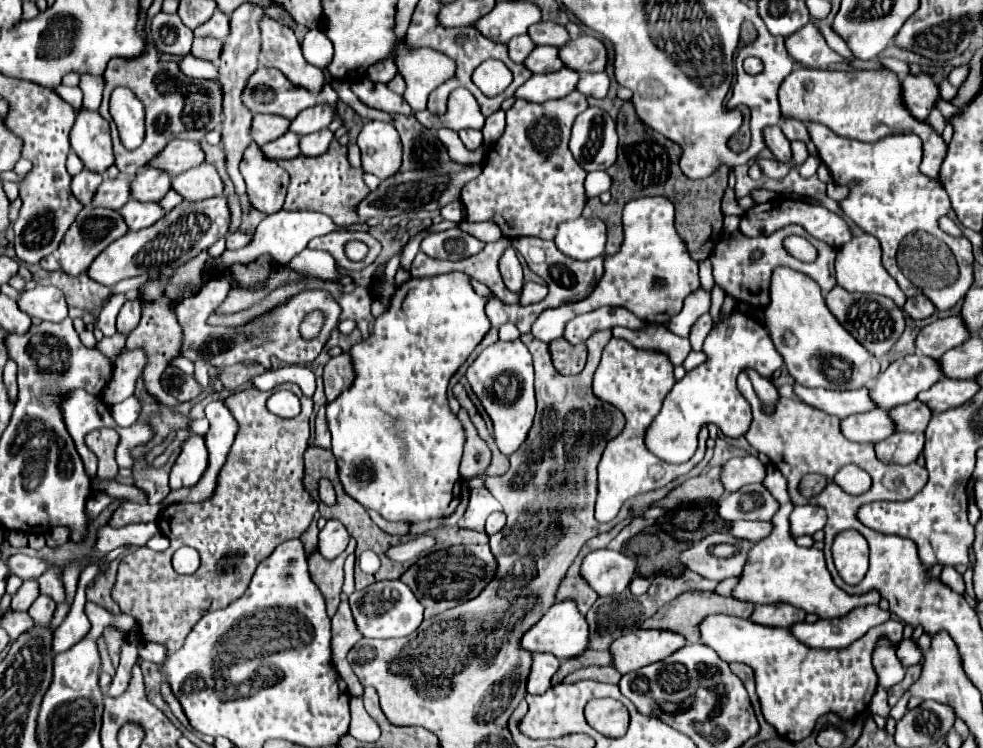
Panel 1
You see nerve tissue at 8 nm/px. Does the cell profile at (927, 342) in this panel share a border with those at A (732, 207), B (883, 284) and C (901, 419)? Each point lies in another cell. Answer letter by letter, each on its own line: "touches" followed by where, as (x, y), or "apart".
A: apart
B: apart
C: apart

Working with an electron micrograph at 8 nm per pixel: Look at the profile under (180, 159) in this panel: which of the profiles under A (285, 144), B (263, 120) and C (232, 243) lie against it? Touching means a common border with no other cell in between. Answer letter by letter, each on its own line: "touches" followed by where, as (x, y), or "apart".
A: apart
B: apart
C: apart

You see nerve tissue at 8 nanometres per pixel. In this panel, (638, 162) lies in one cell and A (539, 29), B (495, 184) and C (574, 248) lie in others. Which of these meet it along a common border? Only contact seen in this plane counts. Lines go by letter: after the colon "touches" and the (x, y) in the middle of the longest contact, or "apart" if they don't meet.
A: apart
B: touches (585, 205)
C: touches (601, 221)

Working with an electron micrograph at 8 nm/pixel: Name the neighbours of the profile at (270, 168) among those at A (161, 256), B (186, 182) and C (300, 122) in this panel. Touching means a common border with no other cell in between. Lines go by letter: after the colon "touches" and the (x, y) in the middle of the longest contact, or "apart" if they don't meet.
A: apart
B: apart
C: apart

